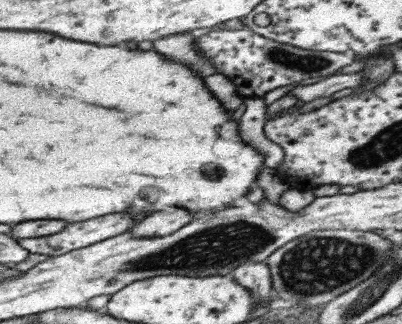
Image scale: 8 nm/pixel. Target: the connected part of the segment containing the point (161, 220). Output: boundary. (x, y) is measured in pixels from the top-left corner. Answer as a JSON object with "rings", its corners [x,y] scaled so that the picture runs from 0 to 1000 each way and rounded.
{"rings":[[[440,642],[430,654],[425,648],[386,654],[381,667],[361,673],[351,691],[326,704],[318,722],[331,731],[420,728],[420,722],[440,716],[445,704],[455,704],[460,691],[470,691],[475,679],[480,679],[480,667],[460,642]]]}

